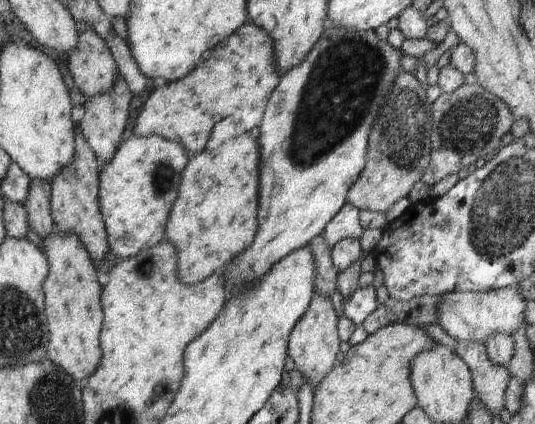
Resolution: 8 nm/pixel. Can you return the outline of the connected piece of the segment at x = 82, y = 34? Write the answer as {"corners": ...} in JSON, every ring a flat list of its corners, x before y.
{"corners":[[84,21,75,25,78,47,67,56,76,87,86,98,110,93,119,72,108,45]]}

